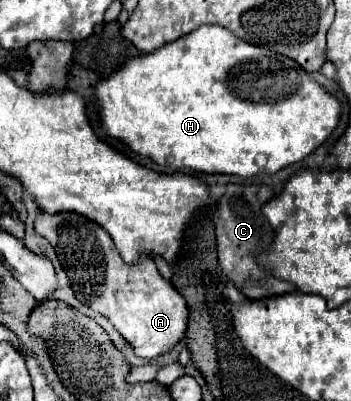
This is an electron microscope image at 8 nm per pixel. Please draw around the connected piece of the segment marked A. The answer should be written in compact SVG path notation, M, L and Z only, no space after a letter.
M46 214L36 218L36 232L50 240L58 260L70 280L74 296L108 318L120 336L132 346L140 358L156 358L170 352L184 340L188 326L188 308L182 294L160 276L154 260L142 258L138 264L128 266L106 230L94 222L86 222L80 214Z

